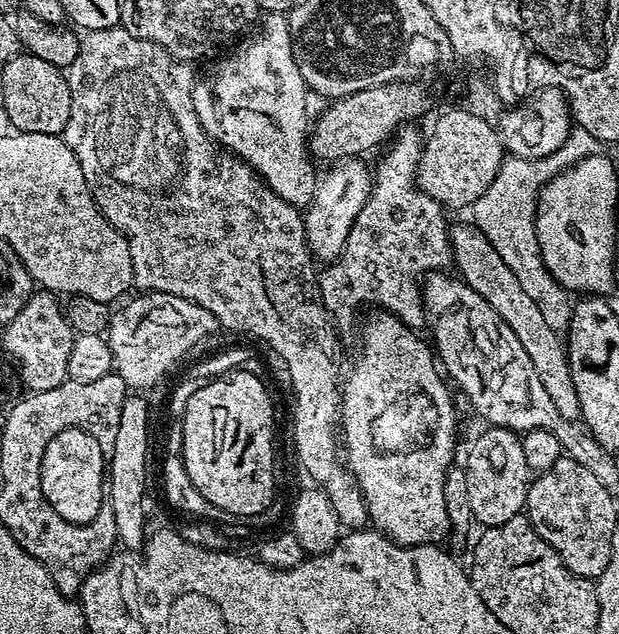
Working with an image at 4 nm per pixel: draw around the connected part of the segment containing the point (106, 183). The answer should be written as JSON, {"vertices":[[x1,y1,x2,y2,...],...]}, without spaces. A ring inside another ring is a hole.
{"vertices":[[120,27,115,29,91,29,88,30,81,37,81,46,79,47,79,55,75,55,75,63,71,63,67,70,67,76,69,79,69,90,71,91,71,119,67,119,67,127,64,131,64,139,67,143,67,147,71,147,71,151,75,151,75,159,79,159,79,167,83,167,83,179,87,179,87,187,91,191,91,195,95,199,95,203,101,208,101,213,108,219,112,225,123,235,123,239,127,239,129,244,129,250,131,251,131,267,133,268,133,284,138,290,148,291,150,293,170,293,171,295,179,295,183,299,191,299,191,303,195,303,199,307,207,307,207,311,211,311,211,315,215,315,218,326,222,330,234,329,237,333,250,333,257,341,262,341,265,345,270,345,273,348,273,353,278,357,279,360,285,364,285,369,289,372,289,385,293,388,293,449,297,452,297,461,302,465,303,468,309,472,310,482,315,483,316,488,322,489,327,495,328,502,331,503,331,507,335,507,335,515,337,521,342,527,349,531,360,531,370,524,369,512,365,506,365,494,361,492,361,489,357,486,357,482,353,480,353,474,349,472,342,454,339,452,339,414,341,411,341,393,342,393,342,377,343,368,337,360,341,357,341,345,337,342,337,333,334,322,331,320,328,313,325,312,325,306,321,304,320,300,315,296,311,290,305,286,305,264,311,261,310,251,308,245,305,242,304,233,304,216,302,210,298,206,287,203,283,199,279,199,279,195,275,195,275,191,271,191,271,187,267,187,264,177,252,169,246,161,240,161,234,153,230,153,228,149,224,149,223,146,218,145,217,142,213,141,207,135,207,131,203,131,203,127,199,123,199,115,195,115,195,107,193,106,193,82,195,80,195,74,192,73,190,66,184,61,176,61,170,53,163,51,163,47,159,47,155,43,151,43,147,39,135,39,135,35,131,35,125,29]]}

